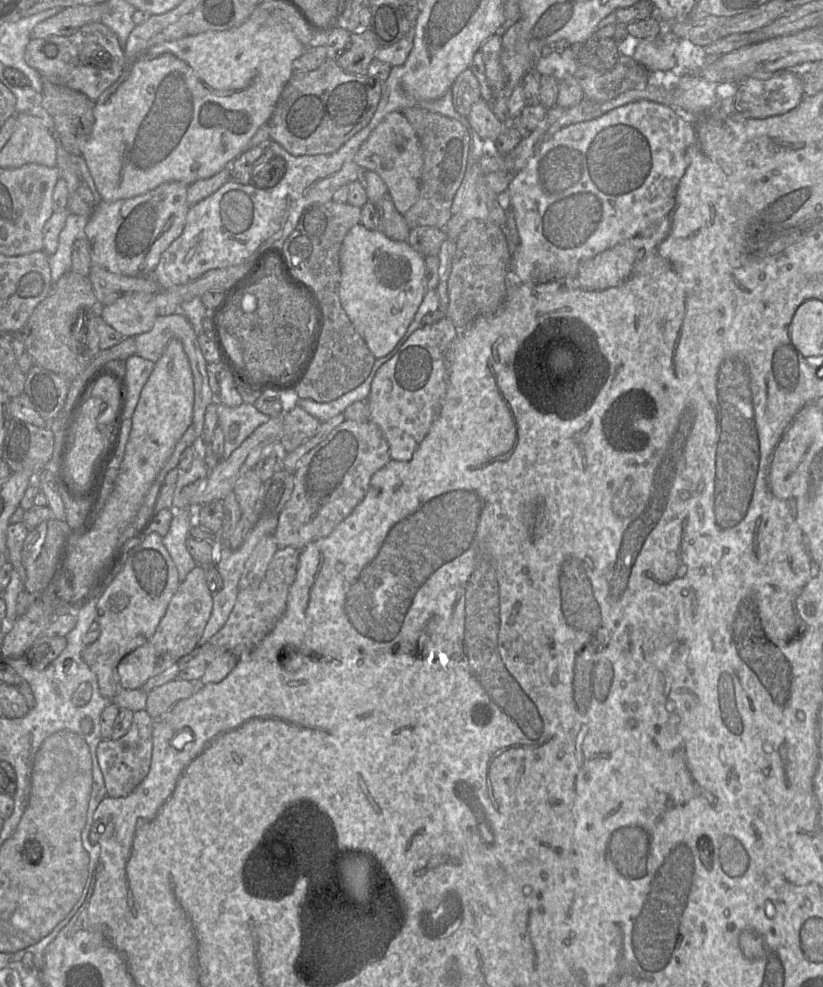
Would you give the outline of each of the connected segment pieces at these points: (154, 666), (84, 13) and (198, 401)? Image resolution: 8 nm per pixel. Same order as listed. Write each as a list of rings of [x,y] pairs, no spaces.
[[[197,565],[180,582],[153,636],[119,662],[117,672],[121,687],[140,689],[148,679],[164,672],[191,653],[198,646],[212,609],[213,597],[207,587],[206,567]]]
[[[105,2],[66,7],[58,14],[38,23],[30,32],[30,39],[70,36],[87,23],[100,22],[105,12],[107,12]]]
[[[177,312],[166,316],[157,316],[153,327],[150,331],[137,335],[136,355],[156,363],[163,355],[168,342],[171,339],[178,339],[183,345],[183,349],[189,359],[194,381],[194,405],[193,405],[193,421],[195,433],[199,437],[204,426],[204,417],[207,406],[216,401],[216,395],[212,392],[209,385],[209,377],[207,373],[207,361],[204,358],[199,343],[191,323],[182,312]]]

